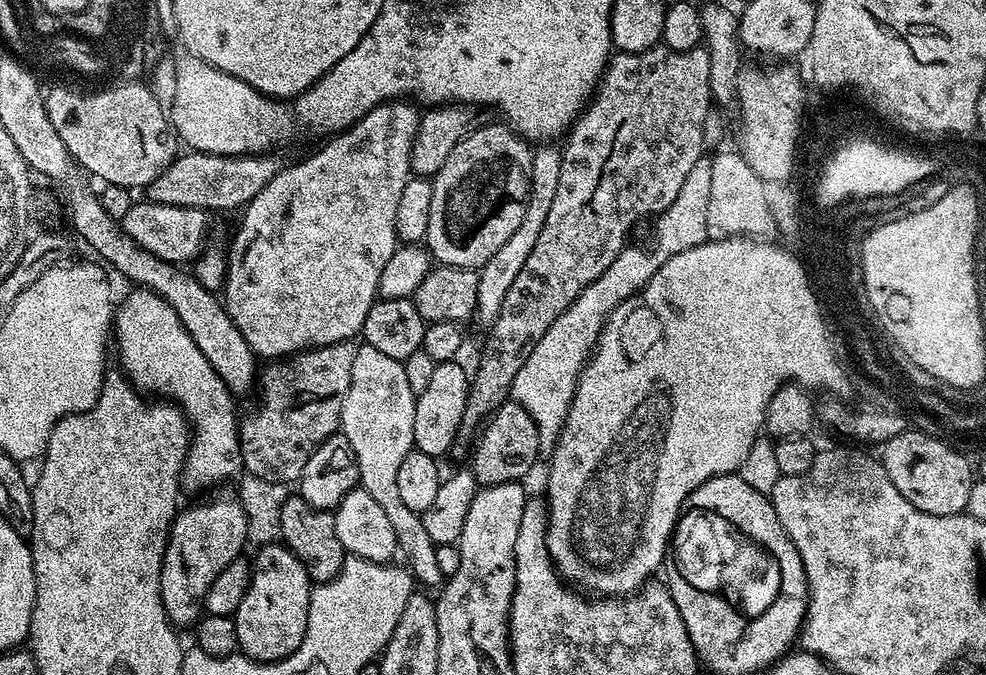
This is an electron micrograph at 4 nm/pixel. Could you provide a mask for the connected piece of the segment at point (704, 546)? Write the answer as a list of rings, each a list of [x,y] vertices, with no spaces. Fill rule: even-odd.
[[[690,497],[686,498],[683,511],[681,511],[679,523],[672,531],[670,541],[670,559],[667,561],[666,570],[674,570],[678,574],[678,578],[682,578],[694,592],[698,594],[706,594],[712,598],[718,598],[724,603],[724,610],[732,612],[737,606],[742,605],[742,613],[744,622],[756,624],[760,620],[750,620],[760,612],[772,612],[774,604],[776,608],[782,606],[782,598],[786,604],[786,580],[780,582],[778,586],[778,568],[782,568],[782,562],[778,558],[778,554],[772,550],[772,546],[766,542],[762,536],[762,542],[758,542],[758,536],[732,536],[730,534],[730,518],[726,518],[720,512],[710,512],[708,514],[708,506],[694,506],[690,502]],[[723,548],[741,548],[742,551],[748,552],[748,568],[752,572],[756,572],[761,568],[765,572],[764,585],[761,586],[760,592],[764,596],[748,596],[748,592],[744,588],[728,588],[728,583],[732,580],[732,568],[728,565],[728,560],[724,556],[716,556],[716,552],[720,552]]]

